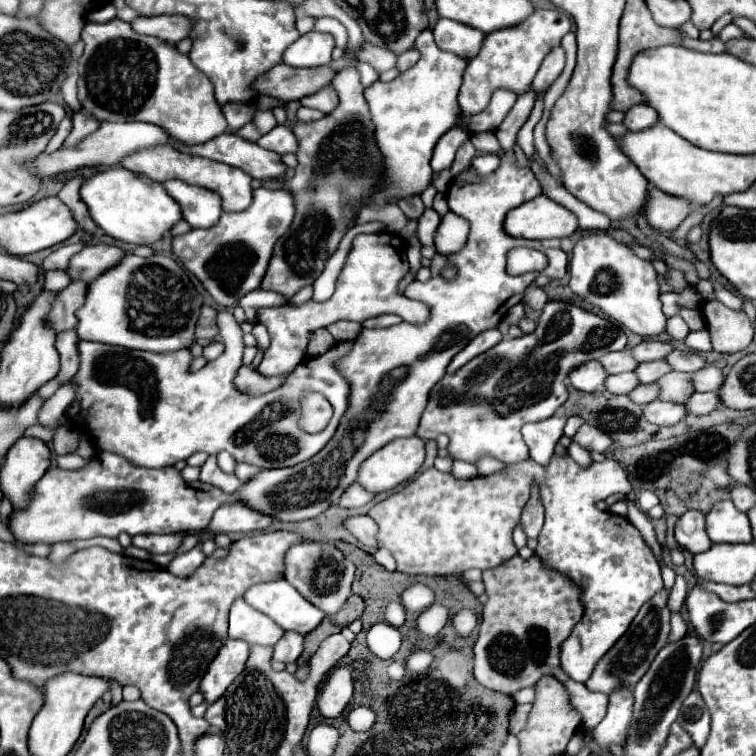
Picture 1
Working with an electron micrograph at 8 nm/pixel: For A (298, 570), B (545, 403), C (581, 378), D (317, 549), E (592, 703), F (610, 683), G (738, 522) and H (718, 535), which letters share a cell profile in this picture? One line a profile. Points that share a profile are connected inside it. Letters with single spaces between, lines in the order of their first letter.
A D
B
C
E
F
G H

